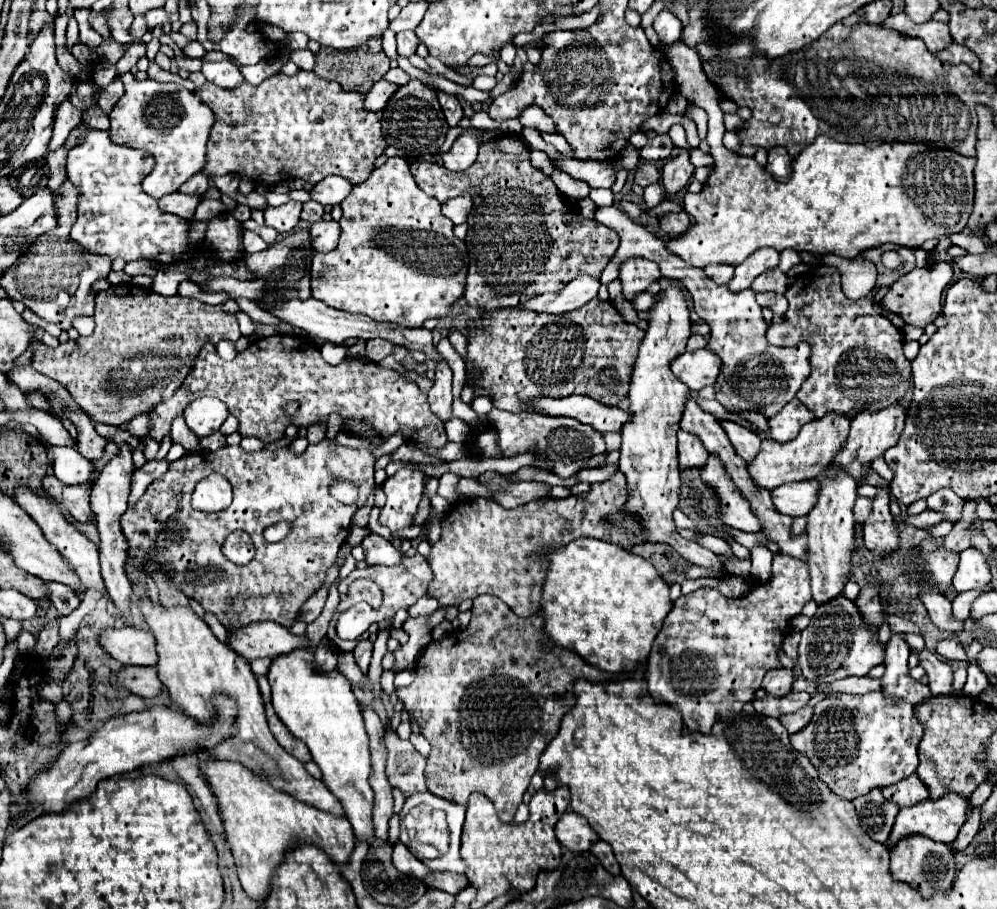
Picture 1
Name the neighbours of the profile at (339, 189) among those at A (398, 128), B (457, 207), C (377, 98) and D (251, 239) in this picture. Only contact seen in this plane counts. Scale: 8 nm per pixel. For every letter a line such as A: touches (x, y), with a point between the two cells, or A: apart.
A: apart
B: apart
C: apart
D: apart

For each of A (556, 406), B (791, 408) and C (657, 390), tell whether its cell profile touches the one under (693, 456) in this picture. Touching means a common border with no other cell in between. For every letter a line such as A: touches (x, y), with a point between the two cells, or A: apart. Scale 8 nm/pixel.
A: apart
B: apart
C: touches (677, 451)

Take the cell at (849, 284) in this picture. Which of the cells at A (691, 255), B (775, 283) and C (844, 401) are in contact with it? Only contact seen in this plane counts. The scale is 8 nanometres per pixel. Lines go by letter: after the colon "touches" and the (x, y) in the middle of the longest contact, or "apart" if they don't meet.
A: touches (841, 256)
B: apart
C: touches (845, 294)

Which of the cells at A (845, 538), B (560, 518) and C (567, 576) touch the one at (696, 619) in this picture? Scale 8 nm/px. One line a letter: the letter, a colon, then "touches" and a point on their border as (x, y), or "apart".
A: touches (809, 580)
B: apart
C: touches (656, 635)

